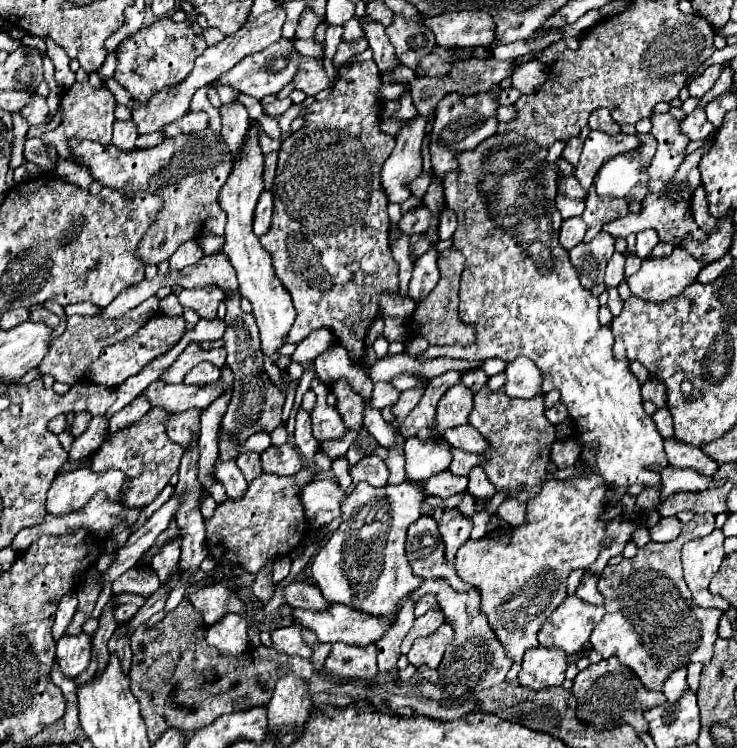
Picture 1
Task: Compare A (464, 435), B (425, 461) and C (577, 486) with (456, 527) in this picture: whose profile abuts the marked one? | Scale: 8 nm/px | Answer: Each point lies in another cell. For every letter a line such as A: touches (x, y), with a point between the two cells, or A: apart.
A: apart
B: apart
C: touches (458, 550)

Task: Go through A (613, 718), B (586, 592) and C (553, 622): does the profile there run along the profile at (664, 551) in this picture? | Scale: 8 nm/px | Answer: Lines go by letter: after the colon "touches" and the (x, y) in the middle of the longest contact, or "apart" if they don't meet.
A: touches (634, 673)
B: touches (600, 593)
C: touches (596, 624)

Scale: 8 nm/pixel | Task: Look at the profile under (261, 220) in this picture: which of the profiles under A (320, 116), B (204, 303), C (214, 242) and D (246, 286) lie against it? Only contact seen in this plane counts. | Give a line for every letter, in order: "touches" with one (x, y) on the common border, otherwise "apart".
A: touches (271, 213)
B: apart
C: apart
D: touches (253, 215)

